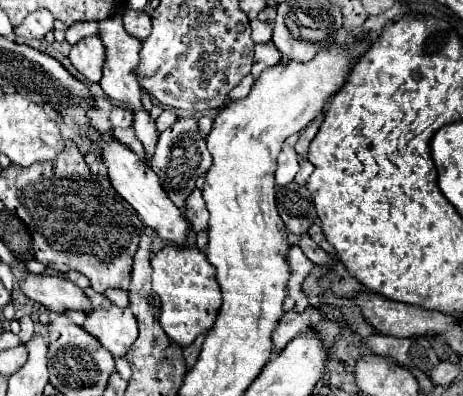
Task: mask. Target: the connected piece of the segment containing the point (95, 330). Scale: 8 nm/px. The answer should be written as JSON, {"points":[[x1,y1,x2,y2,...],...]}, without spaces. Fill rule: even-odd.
{"points":[[98,307,88,313,82,327,92,333,114,357,124,357,138,339,138,323,130,309]]}

